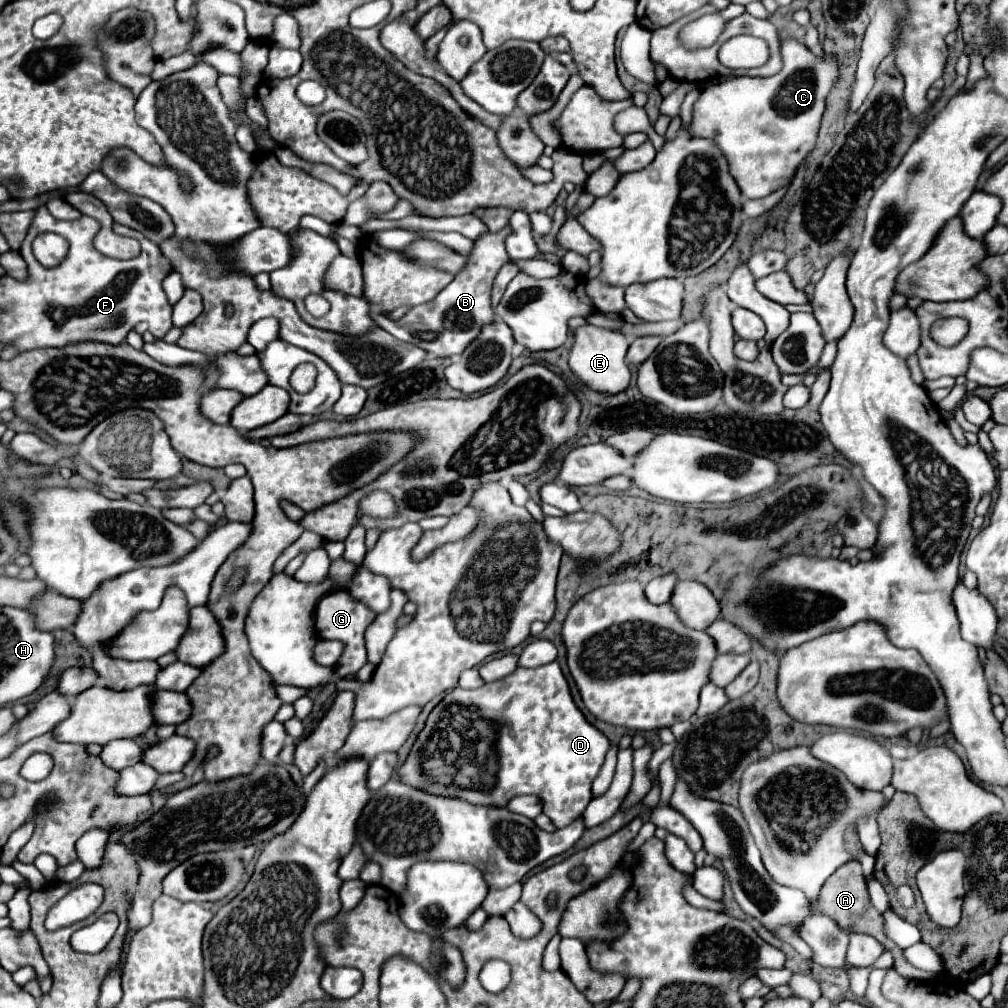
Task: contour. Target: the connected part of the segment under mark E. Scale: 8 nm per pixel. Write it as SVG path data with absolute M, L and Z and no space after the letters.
M585 324L575 330L575 342L569 352L569 368L573 376L589 390L595 390L599 394L625 392L631 382L631 372L629 366L625 364L627 348L629 348L629 340L623 334Z

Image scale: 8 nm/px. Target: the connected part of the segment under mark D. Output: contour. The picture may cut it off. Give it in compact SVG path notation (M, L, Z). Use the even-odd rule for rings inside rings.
M551 662L539 668L517 668L507 678L483 684L477 690L453 688L451 692L447 692L445 698L429 714L427 724L413 744L407 762L399 768L399 776L401 782L421 788L429 794L463 798L473 804L505 806L515 796L535 794L543 800L545 814L551 818L551 822L557 828L563 828L575 822L575 818L579 818L591 802L591 784L605 760L607 748L609 742L605 734L585 720L583 712L571 698L567 680L561 674L559 664ZM435 746L443 746L443 750L455 750L455 760L451 762L451 766L455 766L451 768L453 776L433 778L429 772L429 764L425 770L423 754L431 754Z

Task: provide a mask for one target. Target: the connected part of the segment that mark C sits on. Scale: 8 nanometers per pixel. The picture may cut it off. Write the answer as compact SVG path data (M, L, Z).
M779 36L783 44L783 68L769 78L729 78L701 90L695 106L691 132L701 138L711 138L719 144L729 160L729 170L745 198L765 198L787 186L807 154L815 148L817 132L825 112L825 100L839 80L839 60L835 56L817 56L803 42L791 36Z

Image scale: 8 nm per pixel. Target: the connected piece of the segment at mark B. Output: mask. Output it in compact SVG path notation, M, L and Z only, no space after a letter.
M505 226L499 234L485 234L483 238L479 238L467 254L467 266L463 266L463 270L453 278L453 282L431 302L413 306L401 320L395 322L385 318L383 314L377 314L375 310L371 310L371 318L375 318L377 326L387 330L395 338L411 342L435 356L459 356L479 336L479 330L487 322L493 322L491 282L495 280L499 266L511 260L505 250L505 238L509 232L511 228Z

